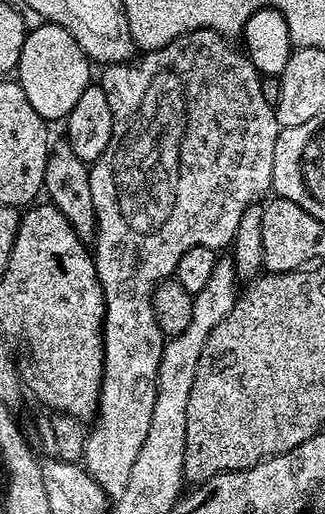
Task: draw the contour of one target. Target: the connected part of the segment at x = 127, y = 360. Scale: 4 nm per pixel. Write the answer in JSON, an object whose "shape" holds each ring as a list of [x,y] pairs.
{"shape":[[[199,28],[193,32],[174,38],[166,46],[153,52],[145,52],[139,58],[123,64],[109,64],[99,73],[98,83],[106,90],[106,98],[110,102],[110,114],[114,114],[114,134],[110,134],[110,146],[91,165],[88,181],[90,182],[90,198],[94,204],[96,215],[96,234],[94,237],[94,259],[96,276],[104,291],[104,326],[102,339],[104,342],[104,374],[100,381],[100,402],[98,411],[91,421],[84,437],[83,467],[96,480],[98,486],[108,498],[119,498],[130,482],[130,470],[134,470],[134,458],[138,458],[138,450],[142,450],[142,442],[146,442],[146,434],[150,432],[150,418],[154,418],[154,398],[156,397],[156,379],[160,369],[162,350],[166,343],[164,332],[158,326],[152,295],[156,287],[175,273],[178,262],[186,250],[194,246],[206,246],[213,250],[224,250],[231,245],[234,234],[238,230],[238,222],[242,222],[242,214],[257,203],[256,199],[272,186],[274,170],[274,142],[278,142],[280,123],[276,120],[276,109],[273,101],[264,93],[262,77],[256,67],[248,62],[247,55],[239,47],[231,48],[229,41],[219,32],[209,28]]]}

